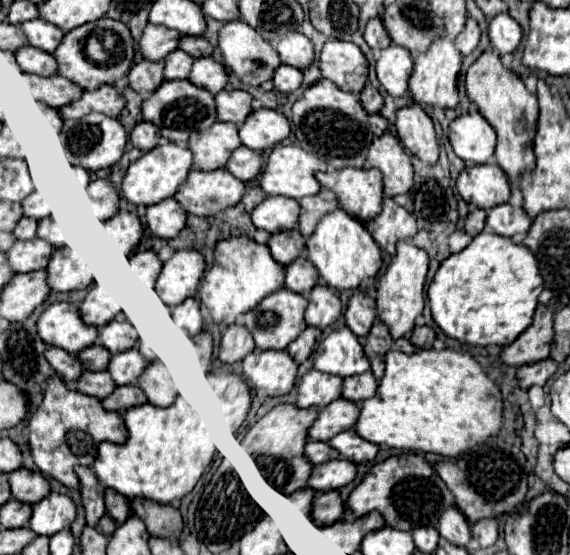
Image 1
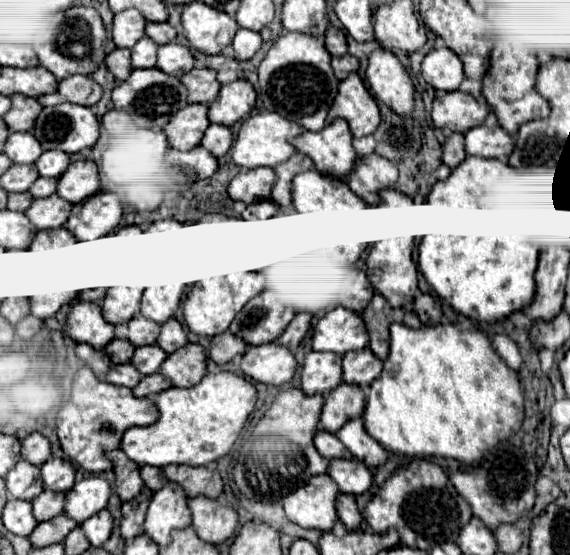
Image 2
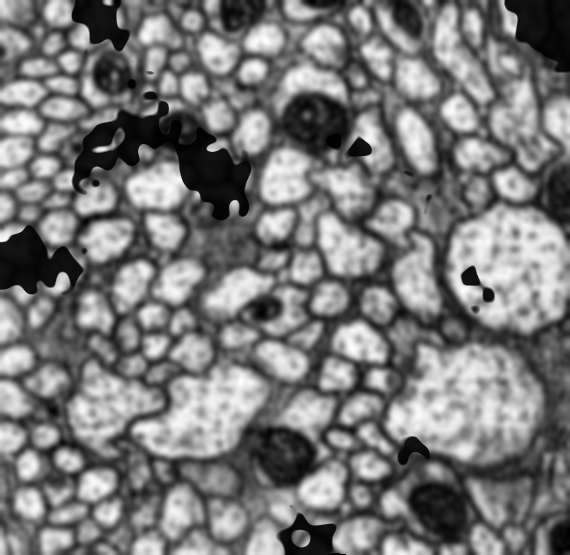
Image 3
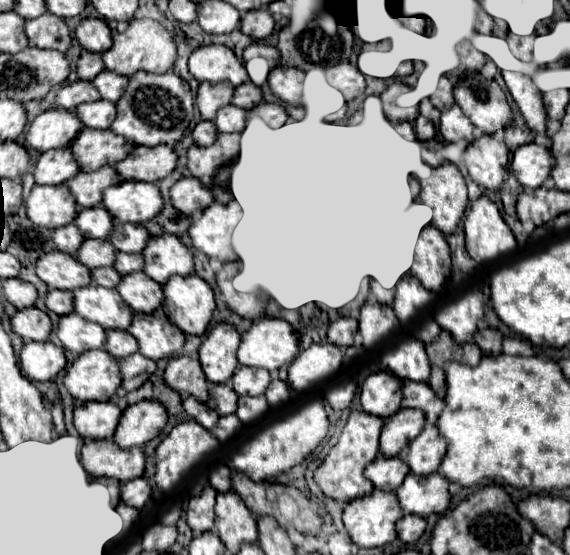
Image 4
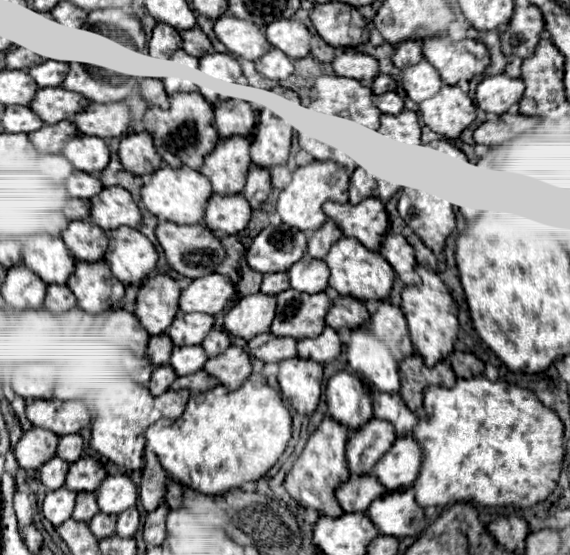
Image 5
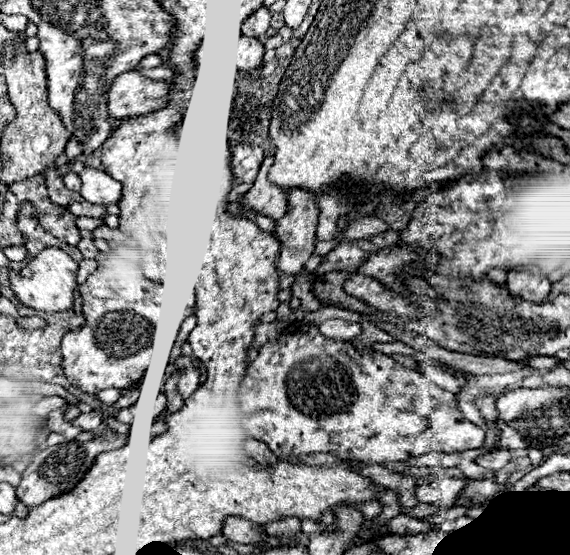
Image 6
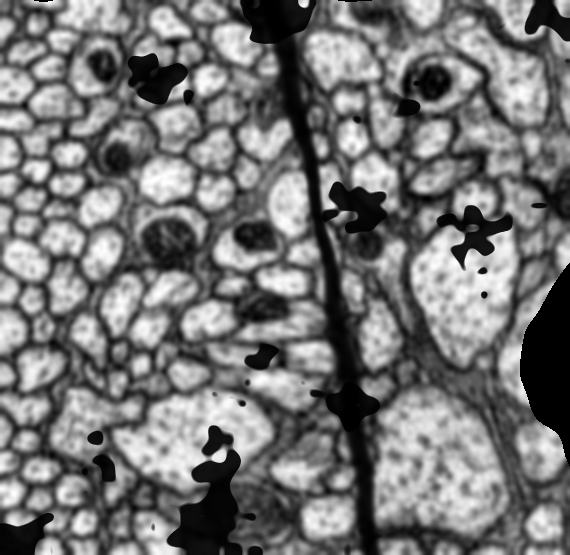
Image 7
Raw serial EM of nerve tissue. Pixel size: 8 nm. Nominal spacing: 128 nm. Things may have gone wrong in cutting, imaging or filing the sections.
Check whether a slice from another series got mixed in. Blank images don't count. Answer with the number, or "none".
6

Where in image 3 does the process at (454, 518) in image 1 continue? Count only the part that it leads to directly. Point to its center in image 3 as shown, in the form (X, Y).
(488, 546)

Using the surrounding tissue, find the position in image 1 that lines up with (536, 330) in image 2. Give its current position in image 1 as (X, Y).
(529, 358)

